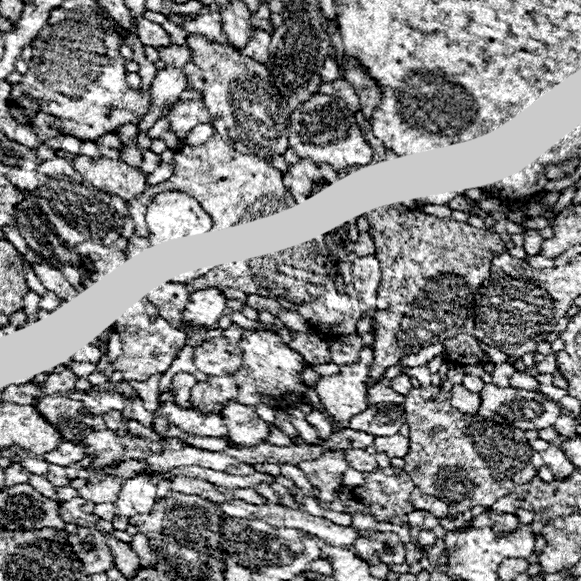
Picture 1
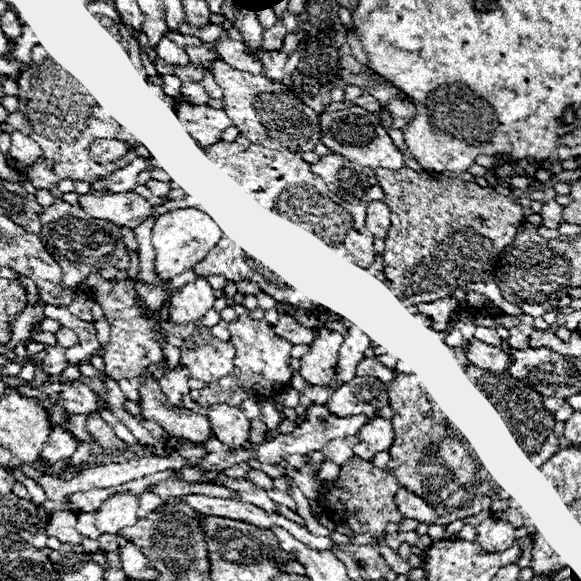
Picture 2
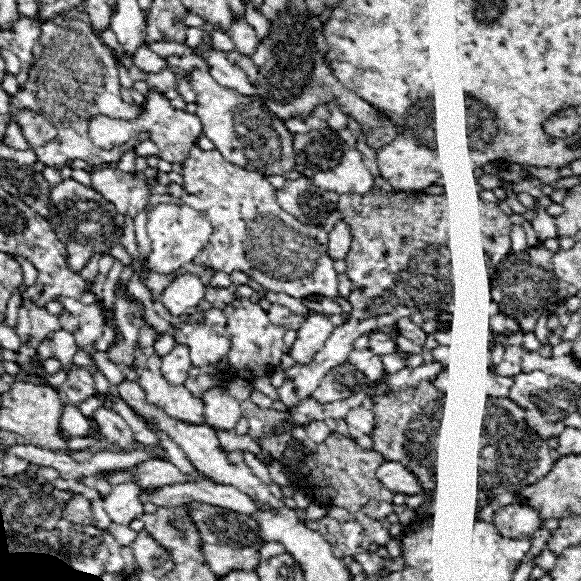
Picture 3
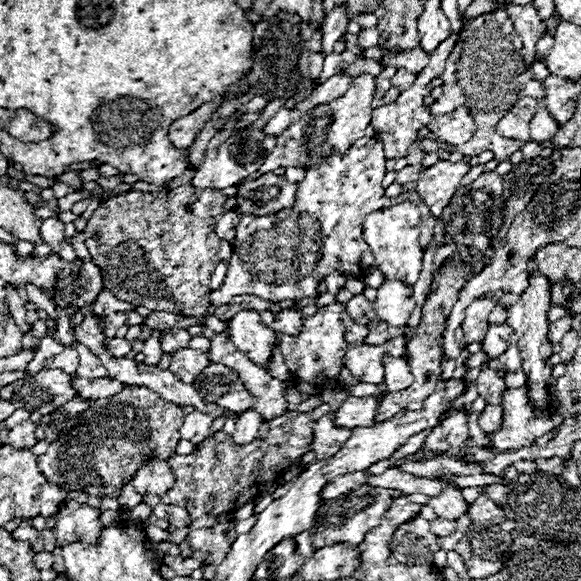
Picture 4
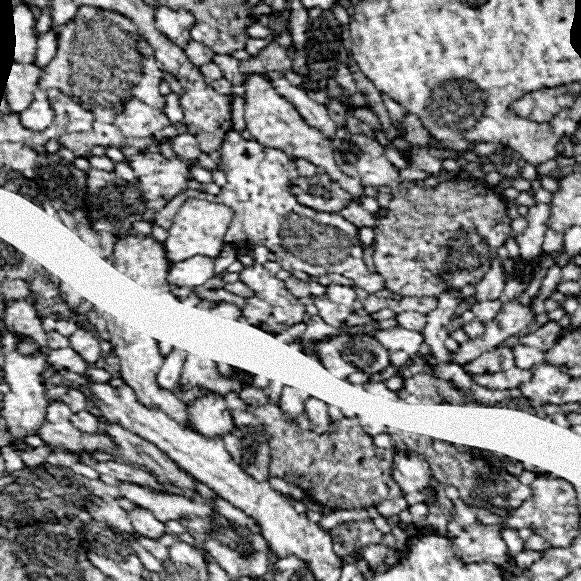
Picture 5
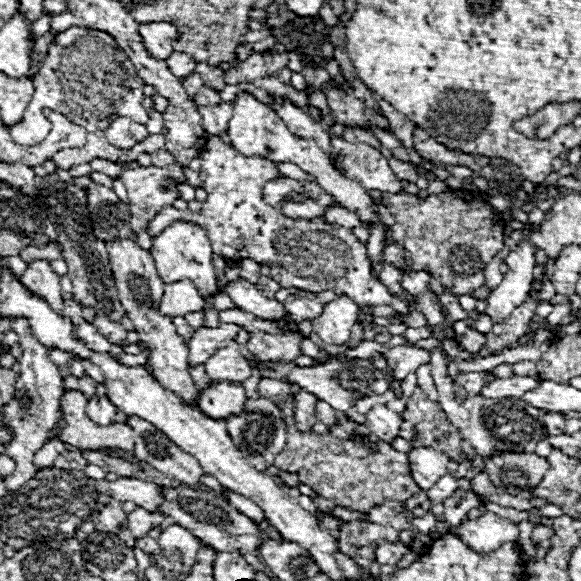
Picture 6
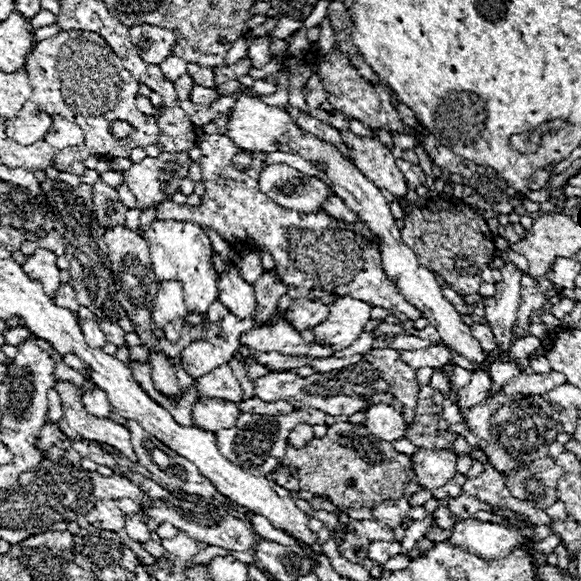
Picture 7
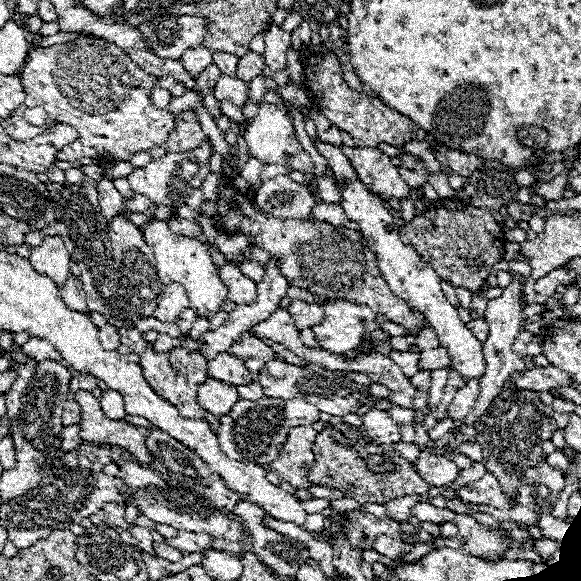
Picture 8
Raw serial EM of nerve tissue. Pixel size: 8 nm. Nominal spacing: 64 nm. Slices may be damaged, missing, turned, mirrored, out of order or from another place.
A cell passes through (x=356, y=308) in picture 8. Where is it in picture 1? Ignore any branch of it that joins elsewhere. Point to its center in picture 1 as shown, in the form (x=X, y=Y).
(x=344, y=396)

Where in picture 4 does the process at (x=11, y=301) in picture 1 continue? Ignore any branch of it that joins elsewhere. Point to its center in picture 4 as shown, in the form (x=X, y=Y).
(x=555, y=262)

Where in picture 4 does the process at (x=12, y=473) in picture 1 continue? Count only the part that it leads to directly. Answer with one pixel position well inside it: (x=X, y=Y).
(x=554, y=466)

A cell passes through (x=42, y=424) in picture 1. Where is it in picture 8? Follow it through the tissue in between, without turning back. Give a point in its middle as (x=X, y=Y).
(x=95, y=426)

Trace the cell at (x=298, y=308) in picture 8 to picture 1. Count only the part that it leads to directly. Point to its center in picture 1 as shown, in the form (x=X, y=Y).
(x=314, y=351)

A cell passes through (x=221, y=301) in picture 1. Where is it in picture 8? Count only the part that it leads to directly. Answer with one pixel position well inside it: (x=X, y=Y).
(x=175, y=299)

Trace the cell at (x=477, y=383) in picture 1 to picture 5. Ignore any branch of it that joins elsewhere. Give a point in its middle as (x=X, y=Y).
(x=475, y=330)

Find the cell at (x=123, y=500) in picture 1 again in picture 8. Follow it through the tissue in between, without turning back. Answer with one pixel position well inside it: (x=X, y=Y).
(x=145, y=541)

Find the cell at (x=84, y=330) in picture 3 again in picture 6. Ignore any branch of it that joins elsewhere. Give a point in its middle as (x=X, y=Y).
(x=115, y=332)

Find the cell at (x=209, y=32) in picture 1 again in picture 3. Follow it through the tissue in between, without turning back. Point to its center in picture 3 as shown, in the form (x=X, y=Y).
(x=231, y=79)

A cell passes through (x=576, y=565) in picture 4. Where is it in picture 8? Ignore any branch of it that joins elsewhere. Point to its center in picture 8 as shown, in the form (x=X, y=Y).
(x=53, y=563)

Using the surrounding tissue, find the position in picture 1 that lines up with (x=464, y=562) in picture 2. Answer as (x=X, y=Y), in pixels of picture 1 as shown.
(x=474, y=551)

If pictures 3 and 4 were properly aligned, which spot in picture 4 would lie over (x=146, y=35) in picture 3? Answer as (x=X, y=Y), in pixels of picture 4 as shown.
(x=420, y=32)

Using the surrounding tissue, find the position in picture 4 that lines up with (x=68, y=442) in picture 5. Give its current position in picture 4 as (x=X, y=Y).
(x=506, y=440)

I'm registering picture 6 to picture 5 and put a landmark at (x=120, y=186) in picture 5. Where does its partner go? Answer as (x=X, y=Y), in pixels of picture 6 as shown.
(x=110, y=200)

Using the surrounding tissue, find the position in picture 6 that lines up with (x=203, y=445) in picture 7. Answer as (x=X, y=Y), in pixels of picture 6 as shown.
(x=207, y=432)

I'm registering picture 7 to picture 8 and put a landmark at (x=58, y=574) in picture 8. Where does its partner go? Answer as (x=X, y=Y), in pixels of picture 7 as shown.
(x=52, y=573)

